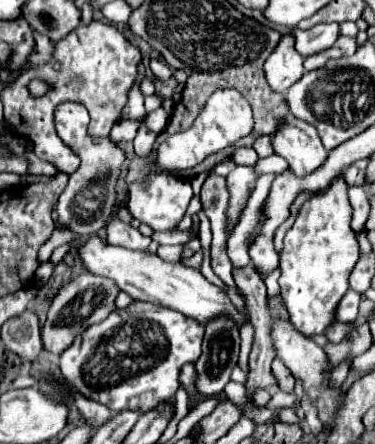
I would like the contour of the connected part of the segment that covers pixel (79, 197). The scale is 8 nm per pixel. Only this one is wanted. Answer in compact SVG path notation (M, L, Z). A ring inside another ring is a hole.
M60 103L54 111L54 123L58 136L66 145L70 145L82 159L78 171L74 171L68 179L66 189L60 193L56 211L60 229L70 229L78 237L88 237L106 227L106 221L114 215L116 209L116 183L122 175L122 163L126 161L126 153L110 139L110 137L90 137L86 133L86 125L90 122L89 113L78 103Z

